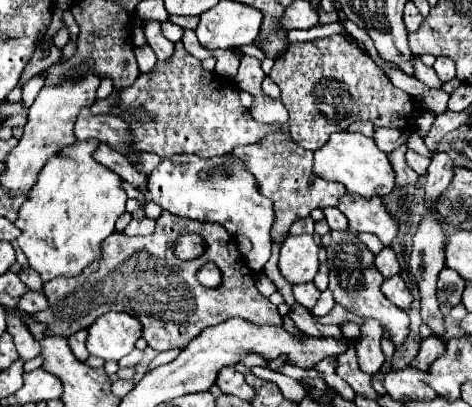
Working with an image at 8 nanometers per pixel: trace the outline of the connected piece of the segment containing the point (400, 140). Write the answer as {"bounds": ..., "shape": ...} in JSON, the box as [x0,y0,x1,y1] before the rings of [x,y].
{"bounds":[374,129,410,155],"shape":[[[374,129],[374,141],[380,147],[380,151],[384,151],[386,155],[392,153],[394,149],[406,145],[406,139],[410,137],[410,133],[400,133],[400,131],[388,131],[388,129]]]}

